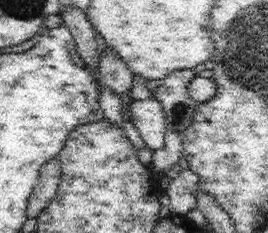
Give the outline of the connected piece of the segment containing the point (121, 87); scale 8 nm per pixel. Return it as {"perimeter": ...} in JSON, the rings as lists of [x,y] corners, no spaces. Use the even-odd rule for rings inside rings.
{"perimeter":[[[105,48],[105,52],[100,56],[99,74],[96,75],[101,84],[107,85],[111,91],[119,95],[125,94],[132,87],[133,75],[129,66],[123,64],[119,54]]]}

